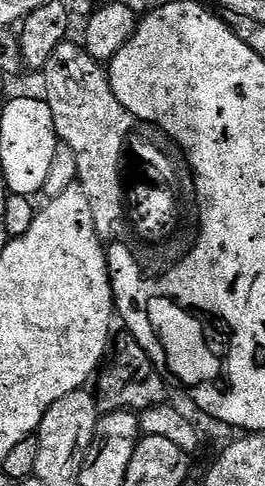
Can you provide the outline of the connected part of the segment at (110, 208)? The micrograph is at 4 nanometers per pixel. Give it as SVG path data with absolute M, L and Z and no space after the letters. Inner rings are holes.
M64 41L59 44L45 65L45 72L49 78L49 97L47 111L53 118L52 130L56 138L71 147L71 153L75 153L75 165L77 166L77 183L87 193L87 201L91 201L91 217L99 225L105 221L111 221L123 211L123 189L127 186L126 180L120 180L117 175L117 163L119 162L121 141L129 137L129 132L134 128L134 120L128 118L121 108L114 103L111 96L108 70L97 60L91 58L85 52L84 46Z

